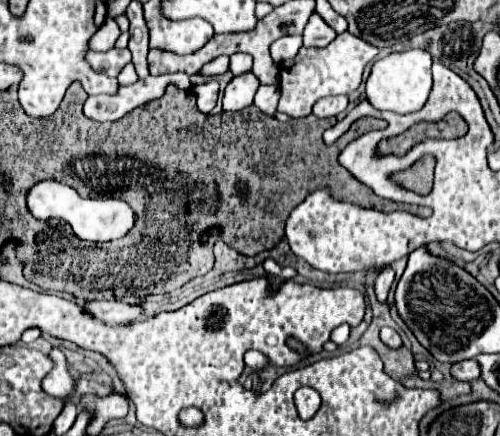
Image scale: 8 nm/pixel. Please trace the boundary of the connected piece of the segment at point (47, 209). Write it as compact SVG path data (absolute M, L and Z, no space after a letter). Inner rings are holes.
M45 180L39 182L29 190L27 196L27 206L31 214L39 220L49 220L49 218L63 218L67 224L71 224L73 232L81 240L89 242L111 242L125 238L129 230L135 226L135 212L127 202L121 202L119 198L79 198L77 192L61 182Z

